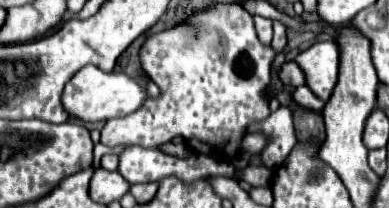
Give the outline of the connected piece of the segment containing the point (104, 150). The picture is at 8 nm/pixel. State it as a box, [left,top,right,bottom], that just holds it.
[93,143,126,168]

